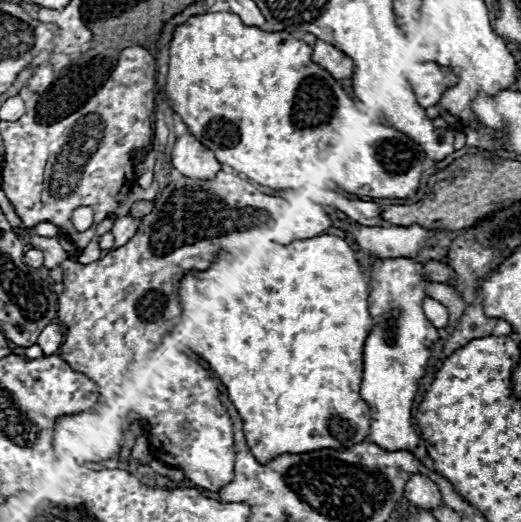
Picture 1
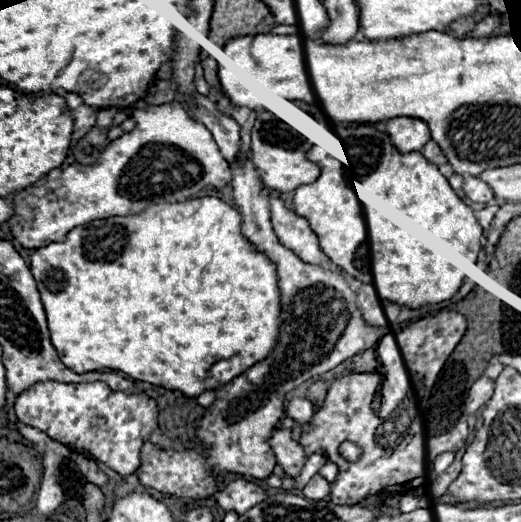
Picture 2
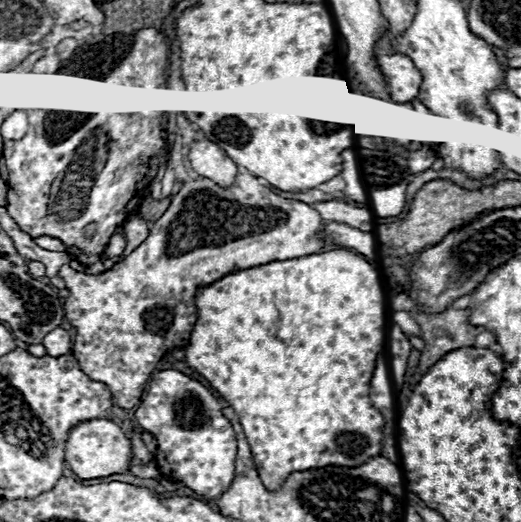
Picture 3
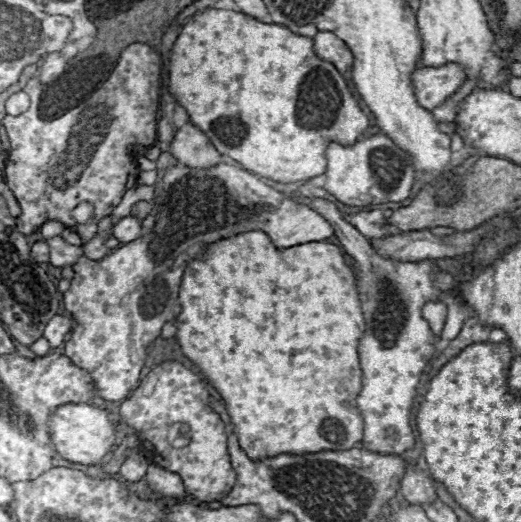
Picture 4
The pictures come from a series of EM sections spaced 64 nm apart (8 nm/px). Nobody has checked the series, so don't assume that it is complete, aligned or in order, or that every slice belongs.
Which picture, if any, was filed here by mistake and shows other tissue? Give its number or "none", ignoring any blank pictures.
none

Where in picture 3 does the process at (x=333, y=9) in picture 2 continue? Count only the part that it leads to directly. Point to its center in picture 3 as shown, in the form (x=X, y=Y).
(x=404, y=77)

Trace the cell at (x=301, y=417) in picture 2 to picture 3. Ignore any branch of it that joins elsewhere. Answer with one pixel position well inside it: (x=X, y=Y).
(x=137, y=230)

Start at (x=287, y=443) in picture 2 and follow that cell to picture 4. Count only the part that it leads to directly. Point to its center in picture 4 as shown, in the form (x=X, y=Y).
(x=62, y=254)

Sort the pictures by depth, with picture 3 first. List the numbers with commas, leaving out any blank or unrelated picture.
3, 1, 4, 2

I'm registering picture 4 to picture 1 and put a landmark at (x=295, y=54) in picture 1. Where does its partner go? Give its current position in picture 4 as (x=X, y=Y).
(x=299, y=49)

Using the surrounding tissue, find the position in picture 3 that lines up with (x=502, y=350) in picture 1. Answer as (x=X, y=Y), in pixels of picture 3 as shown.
(x=482, y=363)

